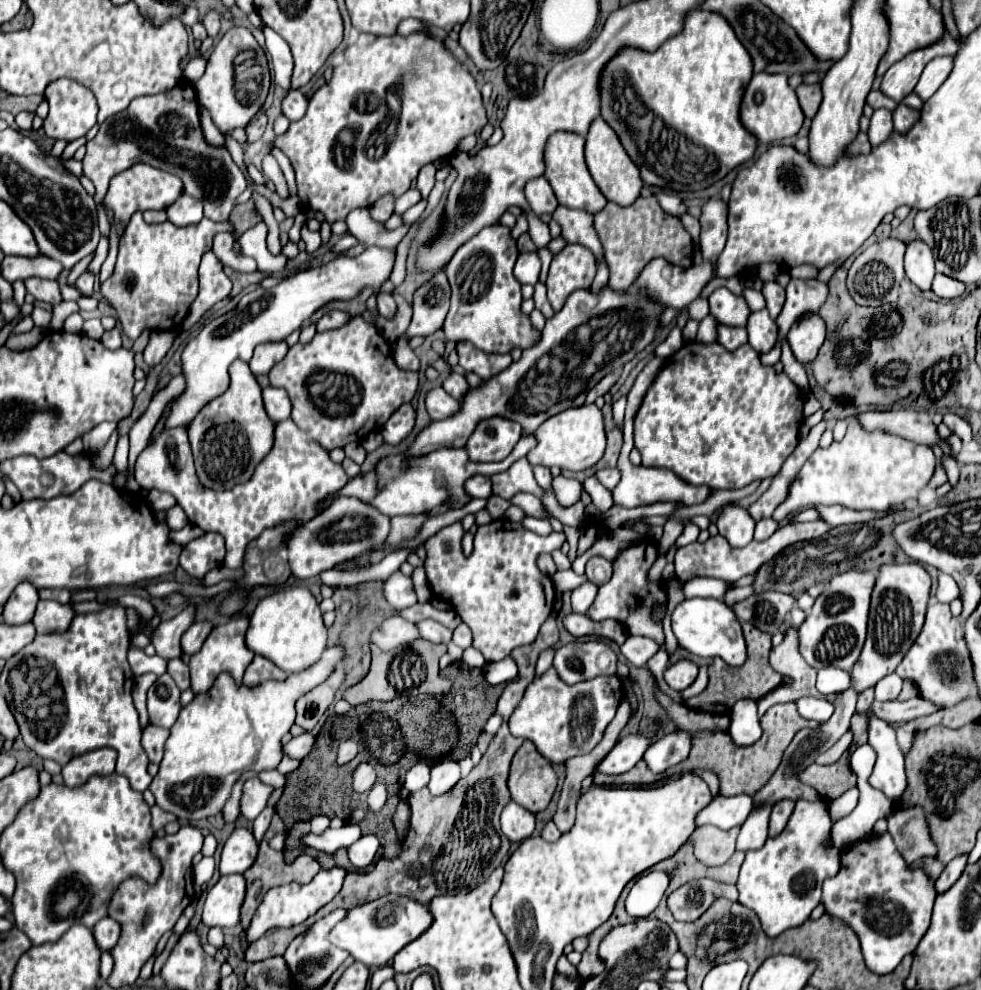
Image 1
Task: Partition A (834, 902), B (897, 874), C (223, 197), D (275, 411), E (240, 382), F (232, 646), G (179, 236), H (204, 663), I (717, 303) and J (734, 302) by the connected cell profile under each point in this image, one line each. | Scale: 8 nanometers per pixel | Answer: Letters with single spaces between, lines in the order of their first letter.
A B
C
D
E
F H
G
I J

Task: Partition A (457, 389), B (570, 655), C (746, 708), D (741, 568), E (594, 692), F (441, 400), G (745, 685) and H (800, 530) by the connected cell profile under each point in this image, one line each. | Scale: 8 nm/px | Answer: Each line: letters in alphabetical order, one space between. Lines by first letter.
A
B
C
D H
E
F
G

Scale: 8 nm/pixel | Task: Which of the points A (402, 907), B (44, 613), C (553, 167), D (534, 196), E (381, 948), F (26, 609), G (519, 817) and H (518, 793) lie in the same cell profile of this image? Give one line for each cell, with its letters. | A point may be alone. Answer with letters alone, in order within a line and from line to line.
A E
B
C
D
F
G
H

